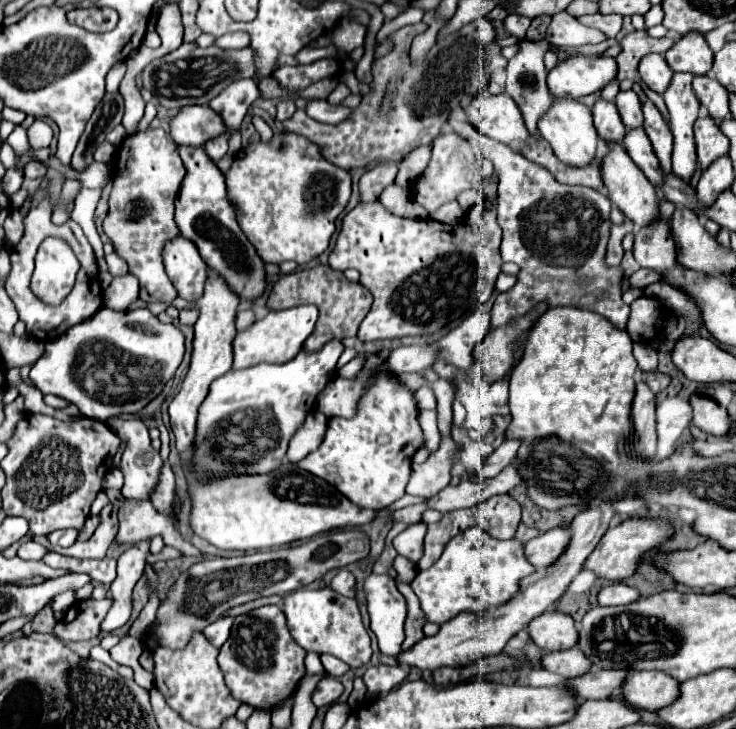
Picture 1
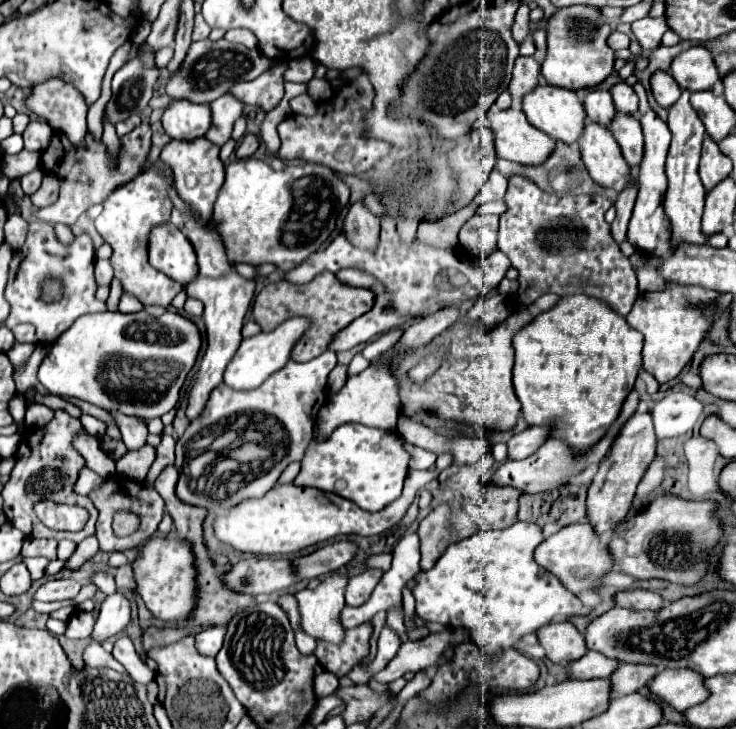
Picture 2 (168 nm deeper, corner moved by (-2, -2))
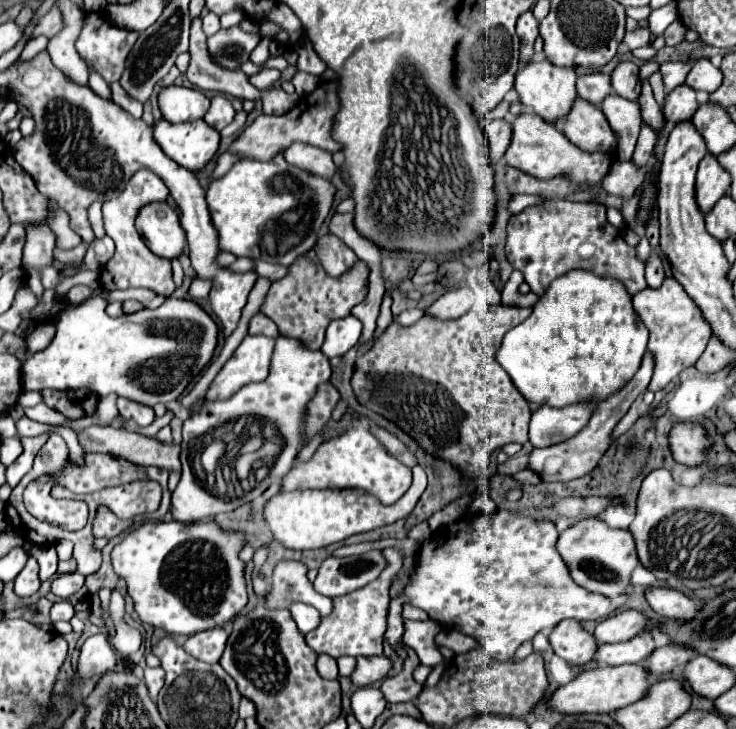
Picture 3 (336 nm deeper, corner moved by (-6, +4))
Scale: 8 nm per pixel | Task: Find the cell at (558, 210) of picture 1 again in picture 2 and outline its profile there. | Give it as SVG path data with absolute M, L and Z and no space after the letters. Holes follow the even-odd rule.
M510 176L508 178L508 190L506 190L506 196L504 196L504 202L506 202L506 212L500 214L500 232L498 232L498 248L510 258L512 266L520 272L518 276L518 282L520 282L520 288L518 288L518 298L520 300L528 300L528 302L534 302L536 298L548 294L548 292L554 292L554 294L560 294L560 296L566 296L566 294L586 294L590 298L598 298L602 302L606 302L614 312L618 312L620 316L628 316L628 312L632 310L632 304L636 302L638 298L638 280L636 280L636 274L632 270L632 264L630 260L620 252L620 248L614 244L612 236L610 236L610 226L608 222L604 220L604 212L612 206L612 200L602 196L602 194L580 194L580 196L564 196L564 198L556 198L556 196L548 196L548 192L540 192L540 188L536 188L536 184L532 184L526 176Z

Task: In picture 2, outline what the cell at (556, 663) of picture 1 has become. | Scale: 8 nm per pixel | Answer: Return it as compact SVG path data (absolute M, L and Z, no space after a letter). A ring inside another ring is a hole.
M588 650L580 660L570 662L568 666L570 678L590 680L590 678L608 678L616 670L616 660L602 656L600 652Z

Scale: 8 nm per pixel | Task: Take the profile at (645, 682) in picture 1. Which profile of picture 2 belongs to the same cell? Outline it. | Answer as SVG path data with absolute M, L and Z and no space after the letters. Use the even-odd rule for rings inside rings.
M688 668L680 670L662 670L650 680L650 692L672 706L678 712L684 712L702 700L708 698L708 690L704 688L704 678Z

